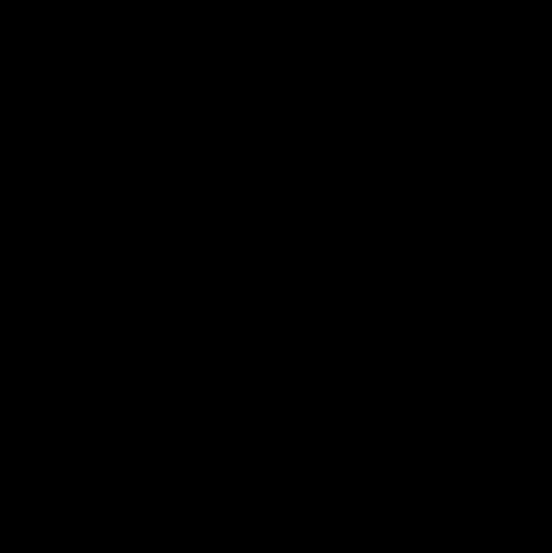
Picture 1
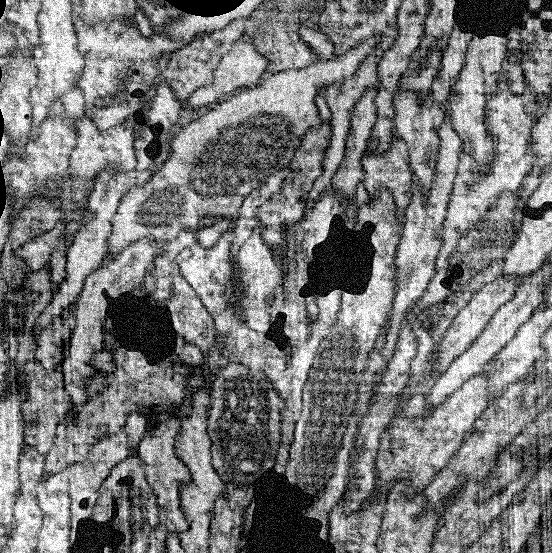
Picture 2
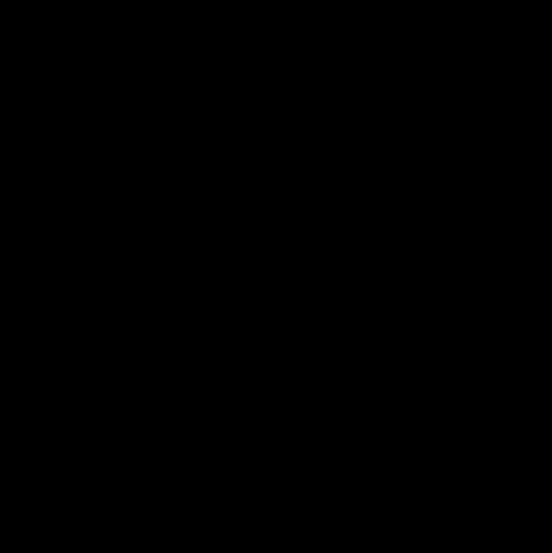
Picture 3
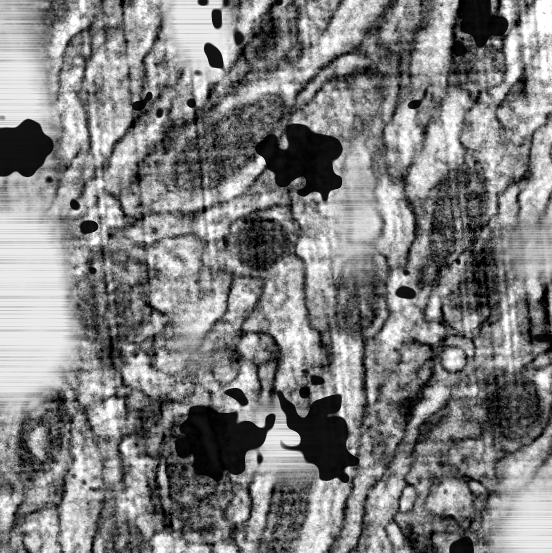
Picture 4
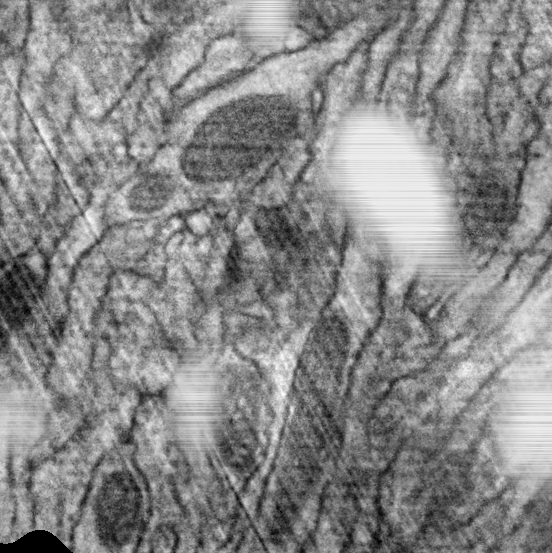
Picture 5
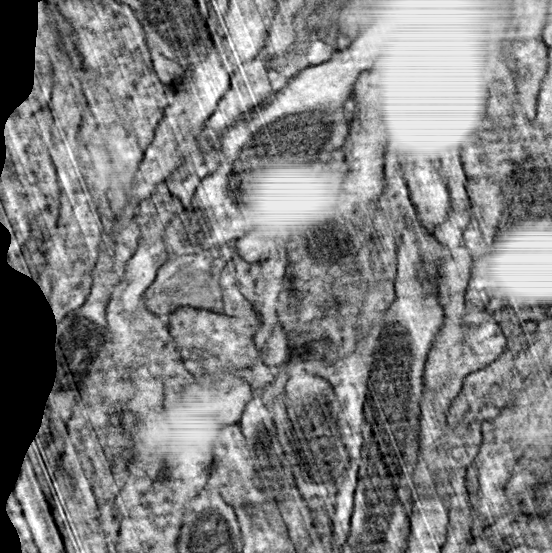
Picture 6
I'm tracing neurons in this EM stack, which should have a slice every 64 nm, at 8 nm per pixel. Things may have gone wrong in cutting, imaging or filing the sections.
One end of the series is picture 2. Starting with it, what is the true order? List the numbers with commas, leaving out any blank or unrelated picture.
2, 5, 6, 4

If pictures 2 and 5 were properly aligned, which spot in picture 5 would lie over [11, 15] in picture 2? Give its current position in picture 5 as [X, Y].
[2, 0]

